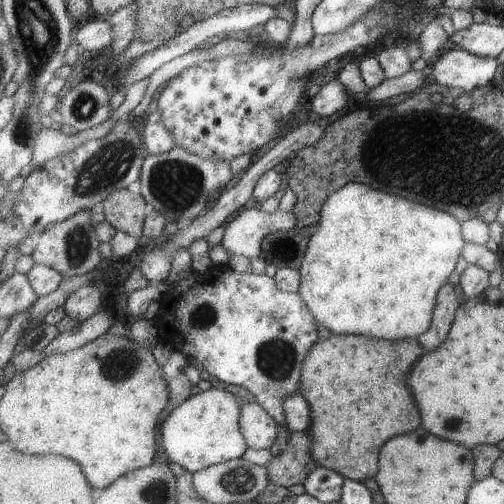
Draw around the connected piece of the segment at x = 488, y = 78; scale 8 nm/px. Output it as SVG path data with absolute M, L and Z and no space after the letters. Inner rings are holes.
M453 47L434 63L429 74L433 81L448 87L461 87L464 92L493 82L500 62L480 57L465 49Z

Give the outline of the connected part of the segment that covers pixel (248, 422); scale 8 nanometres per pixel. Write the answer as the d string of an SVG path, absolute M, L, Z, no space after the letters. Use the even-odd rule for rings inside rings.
M257 401L243 403L240 425L252 449L269 449L279 434L280 424Z

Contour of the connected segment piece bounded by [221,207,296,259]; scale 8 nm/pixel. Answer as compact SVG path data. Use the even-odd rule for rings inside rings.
M258 207L245 209L225 228L221 242L233 255L259 257L263 240L276 230L292 230L296 227L293 210L283 212L276 209L267 213Z

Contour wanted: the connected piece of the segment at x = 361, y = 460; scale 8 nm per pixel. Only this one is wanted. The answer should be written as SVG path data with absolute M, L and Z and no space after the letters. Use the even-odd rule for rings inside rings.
M332 333L328 339L317 341L317 344L311 349L306 361L303 363L303 386L301 386L301 392L311 402L311 410L313 410L313 420L309 432L314 438L312 442L312 455L319 466L336 470L347 479L356 481L365 482L369 478L376 478L380 471L379 452L381 452L383 444L387 440L391 440L393 436L397 436L397 434L407 434L407 432L413 432L413 430L417 430L421 426L421 412L419 412L419 406L417 406L417 402L415 402L415 398L413 398L411 390L409 390L407 374L411 372L413 364L423 354L425 354L425 348L419 344L419 340L395 340L395 342L389 342L389 340L369 338L369 336L341 336Z

